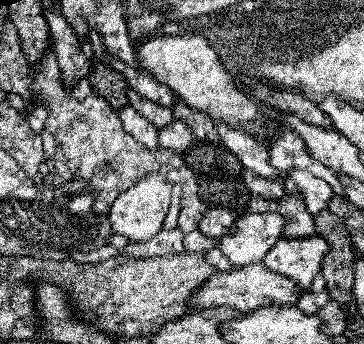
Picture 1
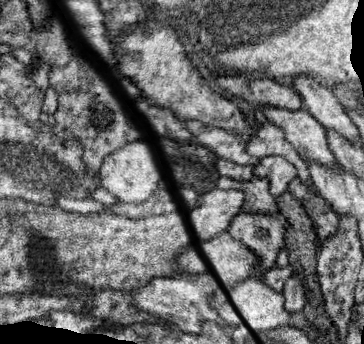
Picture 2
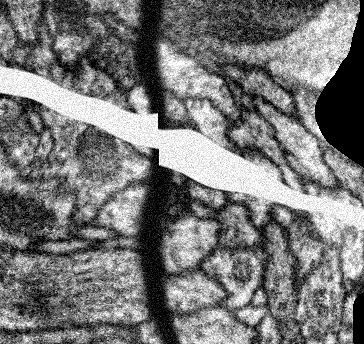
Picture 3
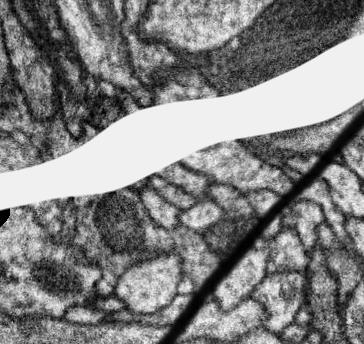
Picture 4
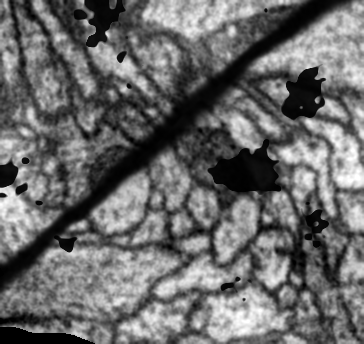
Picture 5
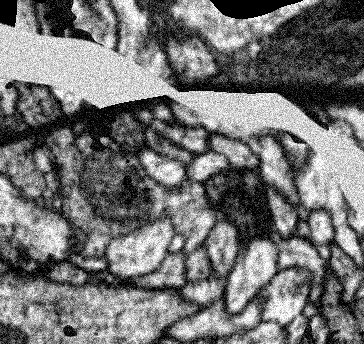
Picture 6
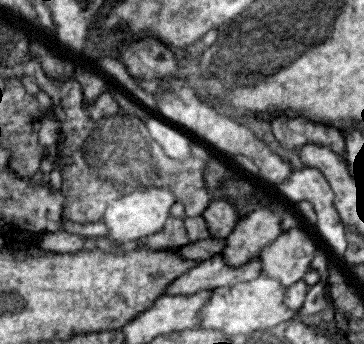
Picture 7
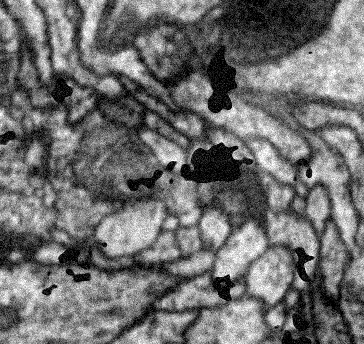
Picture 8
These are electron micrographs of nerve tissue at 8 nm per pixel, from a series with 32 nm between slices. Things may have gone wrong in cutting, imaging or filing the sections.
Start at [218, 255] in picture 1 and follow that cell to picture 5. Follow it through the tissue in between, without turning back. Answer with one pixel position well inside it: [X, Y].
[195, 243]

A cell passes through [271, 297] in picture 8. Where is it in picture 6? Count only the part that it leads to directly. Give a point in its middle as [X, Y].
[286, 295]

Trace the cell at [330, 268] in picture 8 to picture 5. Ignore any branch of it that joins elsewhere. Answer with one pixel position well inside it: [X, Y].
[333, 242]

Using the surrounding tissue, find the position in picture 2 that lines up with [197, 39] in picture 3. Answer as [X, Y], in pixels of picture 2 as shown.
[199, 50]

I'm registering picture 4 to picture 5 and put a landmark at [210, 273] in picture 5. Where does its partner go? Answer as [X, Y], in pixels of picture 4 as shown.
[212, 320]

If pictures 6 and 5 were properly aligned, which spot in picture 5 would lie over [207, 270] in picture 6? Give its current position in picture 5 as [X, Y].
[189, 227]

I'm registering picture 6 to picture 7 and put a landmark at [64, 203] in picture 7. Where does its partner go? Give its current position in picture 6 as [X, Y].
[67, 232]

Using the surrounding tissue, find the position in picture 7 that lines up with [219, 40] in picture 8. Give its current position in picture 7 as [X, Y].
[208, 65]

